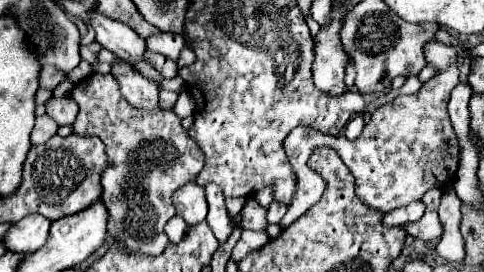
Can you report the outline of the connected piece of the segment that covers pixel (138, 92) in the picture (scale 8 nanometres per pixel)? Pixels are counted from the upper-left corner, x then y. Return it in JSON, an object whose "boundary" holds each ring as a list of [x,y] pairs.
{"boundary":[[[114,65],[112,67],[114,77],[120,83],[122,95],[126,97],[126,101],[136,107],[136,109],[144,109],[144,111],[156,111],[162,109],[160,107],[160,97],[158,97],[158,85],[148,81],[146,77],[142,77],[140,73],[136,73],[132,67],[128,65]]]}

